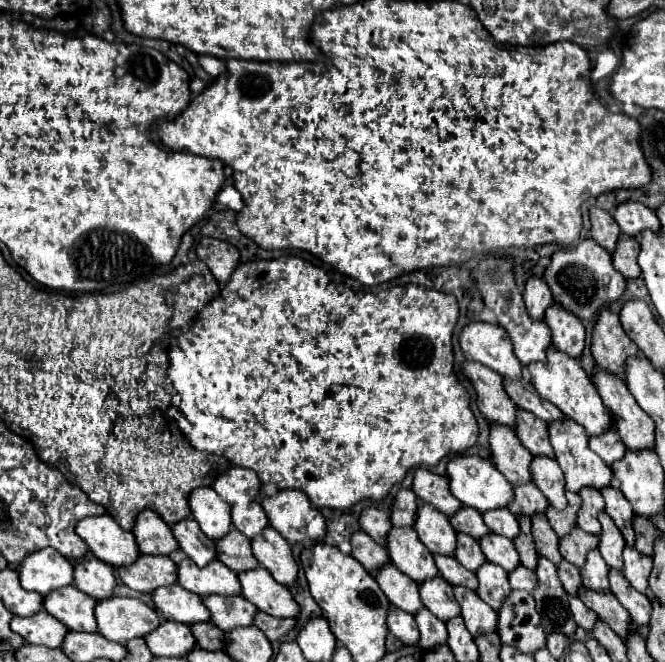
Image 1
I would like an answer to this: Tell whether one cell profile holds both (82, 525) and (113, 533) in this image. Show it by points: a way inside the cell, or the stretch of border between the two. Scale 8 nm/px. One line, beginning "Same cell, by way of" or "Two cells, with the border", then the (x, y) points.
Same cell, by way of (109, 525)

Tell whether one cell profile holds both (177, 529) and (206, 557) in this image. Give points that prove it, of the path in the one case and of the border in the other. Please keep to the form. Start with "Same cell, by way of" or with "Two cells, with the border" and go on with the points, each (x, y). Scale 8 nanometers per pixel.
Same cell, by way of (201, 549)

